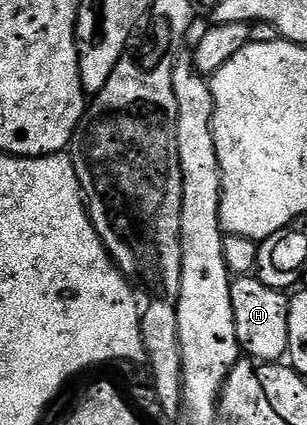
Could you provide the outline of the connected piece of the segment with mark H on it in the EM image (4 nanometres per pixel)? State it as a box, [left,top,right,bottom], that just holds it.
[231,275,289,363]

